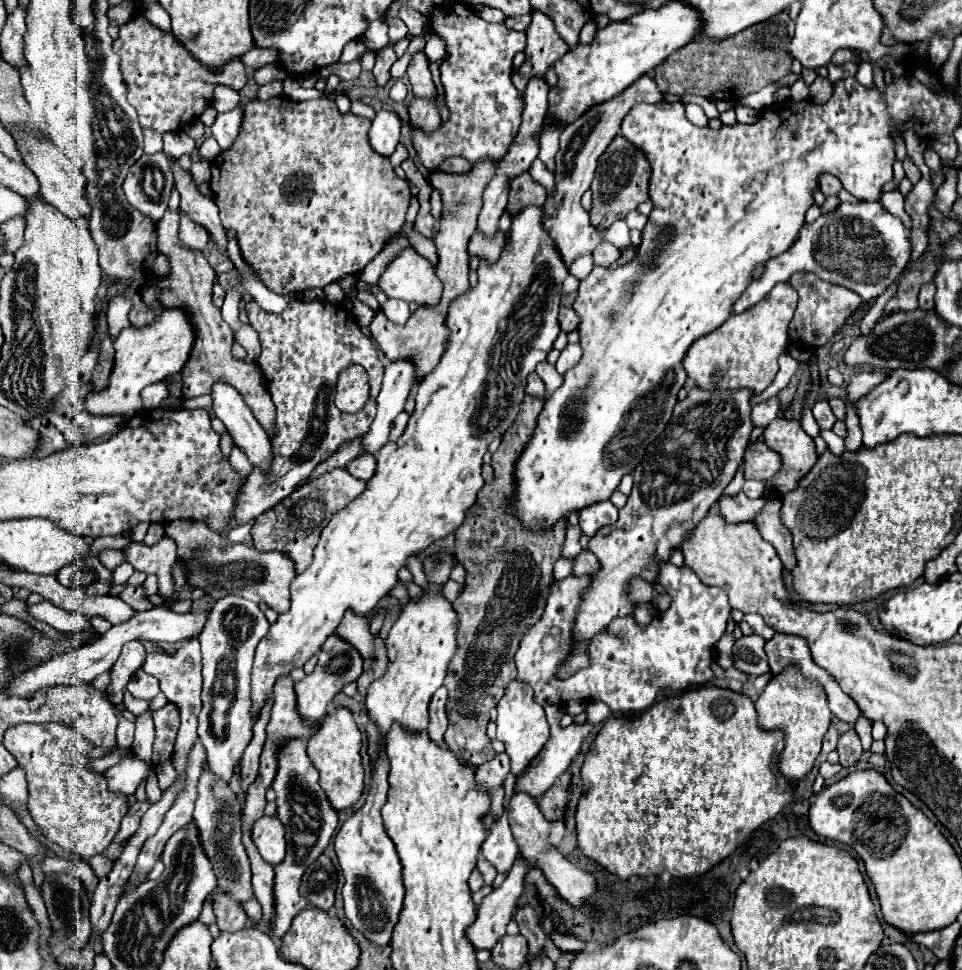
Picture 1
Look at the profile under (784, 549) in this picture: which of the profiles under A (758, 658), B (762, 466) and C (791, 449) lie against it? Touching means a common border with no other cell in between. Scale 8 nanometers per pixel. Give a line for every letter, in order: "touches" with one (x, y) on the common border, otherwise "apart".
A: apart
B: apart
C: touches (772, 494)

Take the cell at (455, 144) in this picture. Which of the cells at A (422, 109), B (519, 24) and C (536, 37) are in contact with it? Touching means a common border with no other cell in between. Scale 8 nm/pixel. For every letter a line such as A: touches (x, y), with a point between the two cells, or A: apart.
A: touches (423, 130)
B: touches (512, 29)
C: touches (513, 83)

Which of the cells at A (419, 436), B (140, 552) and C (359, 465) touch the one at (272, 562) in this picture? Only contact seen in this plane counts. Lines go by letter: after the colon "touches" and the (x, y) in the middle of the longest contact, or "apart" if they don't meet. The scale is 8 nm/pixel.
A: touches (290, 596)
B: touches (175, 546)
C: apart

